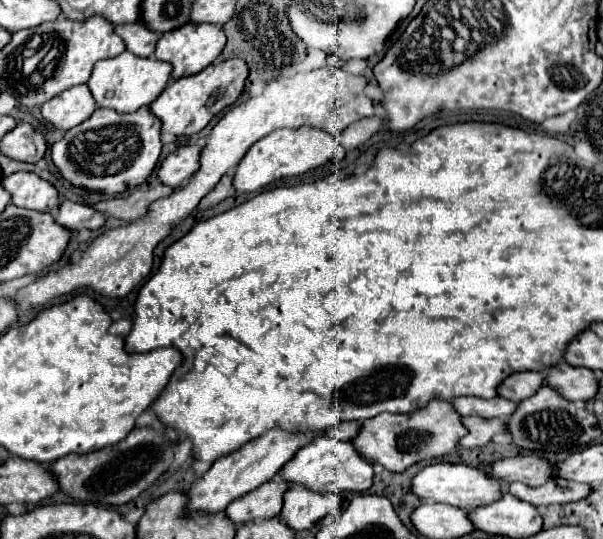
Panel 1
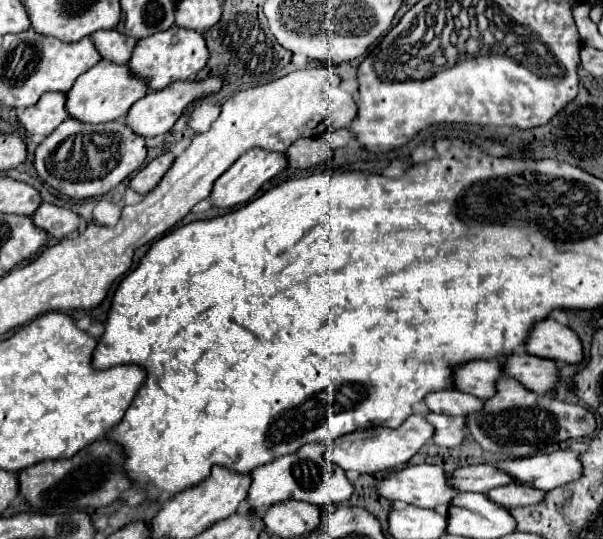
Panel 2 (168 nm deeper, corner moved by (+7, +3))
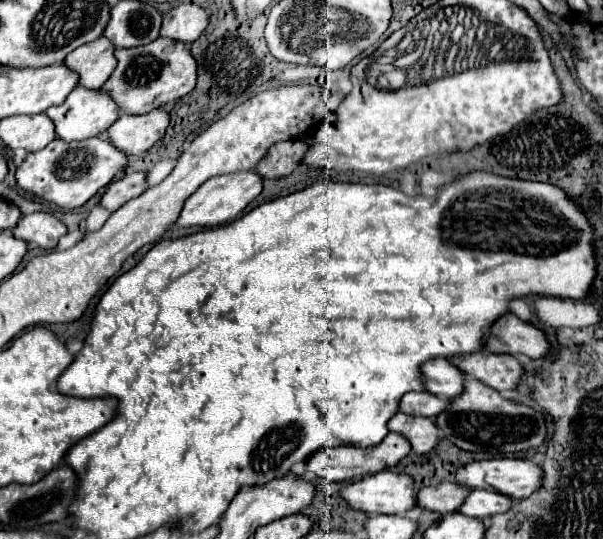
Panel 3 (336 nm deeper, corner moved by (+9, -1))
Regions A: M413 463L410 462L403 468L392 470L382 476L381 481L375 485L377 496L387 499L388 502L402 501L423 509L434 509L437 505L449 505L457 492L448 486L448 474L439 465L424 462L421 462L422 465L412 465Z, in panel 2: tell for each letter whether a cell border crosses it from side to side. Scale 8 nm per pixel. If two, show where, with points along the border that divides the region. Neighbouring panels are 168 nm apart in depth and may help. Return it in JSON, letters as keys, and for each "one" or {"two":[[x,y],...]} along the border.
{"A":"one"}

